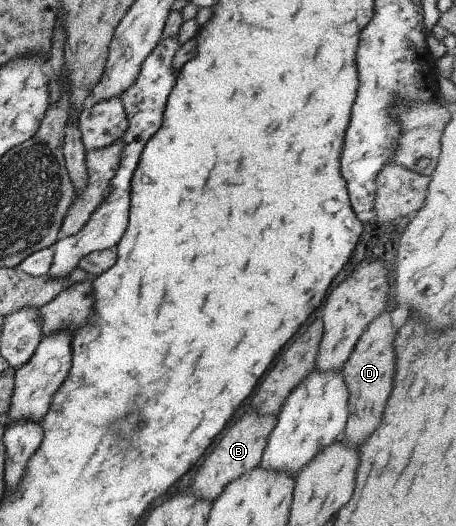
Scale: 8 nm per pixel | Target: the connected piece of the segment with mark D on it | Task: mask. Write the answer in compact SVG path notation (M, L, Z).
M385 308L378 316L374 316L374 320L370 320L370 324L364 328L364 332L356 340L348 360L341 367L348 394L348 422L346 422L346 430L344 430L344 442L350 446L360 446L380 424L380 416L382 416L384 404L386 404L390 388L392 388L392 368L394 368L392 336L394 336L394 328L388 308Z

